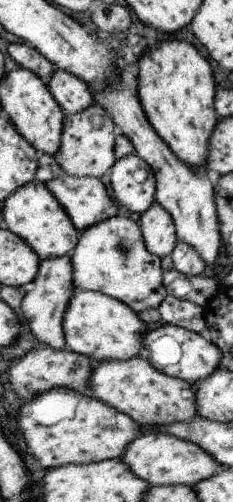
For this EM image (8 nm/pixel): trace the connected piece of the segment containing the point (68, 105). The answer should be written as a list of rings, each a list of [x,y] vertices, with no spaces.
[[[55,69],[47,85],[65,116],[86,110],[95,103],[93,91],[88,83],[71,72]]]

